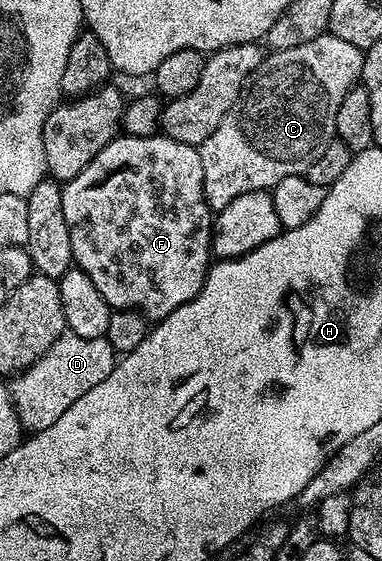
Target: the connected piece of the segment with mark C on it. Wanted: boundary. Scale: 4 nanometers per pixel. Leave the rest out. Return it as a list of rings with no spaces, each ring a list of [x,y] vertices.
[[[328,33],[307,41],[295,49],[273,51],[262,58],[260,65],[245,80],[241,95],[227,109],[219,129],[207,137],[199,148],[203,161],[203,189],[210,212],[222,211],[235,197],[252,191],[271,189],[283,177],[305,175],[308,166],[315,162],[335,139],[335,113],[352,87],[358,86],[365,56],[362,48],[350,45]]]

